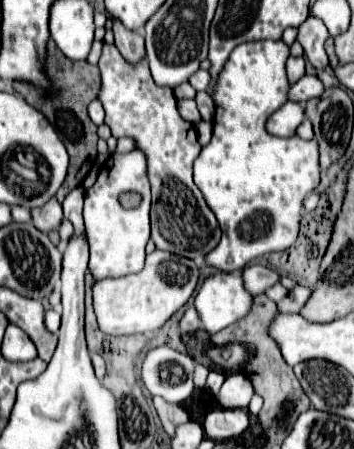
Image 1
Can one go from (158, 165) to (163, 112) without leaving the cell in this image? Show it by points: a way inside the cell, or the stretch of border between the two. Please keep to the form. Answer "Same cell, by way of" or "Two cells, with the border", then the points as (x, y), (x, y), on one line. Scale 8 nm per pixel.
Same cell, by way of (159, 120)

